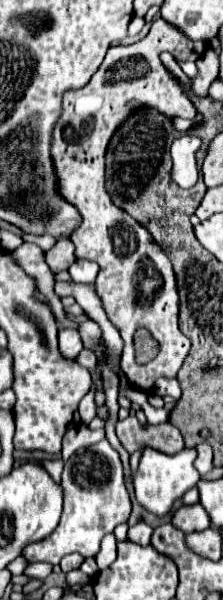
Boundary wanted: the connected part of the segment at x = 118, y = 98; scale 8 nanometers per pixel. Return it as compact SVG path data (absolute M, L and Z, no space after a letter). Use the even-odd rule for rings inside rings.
M162 18L154 20L146 38L128 46L110 46L92 80L84 88L64 94L64 112L52 134L52 158L60 190L82 214L80 228L70 236L76 246L76 256L98 262L100 272L96 278L96 292L108 320L118 328L124 340L120 368L130 386L150 394L154 392L158 378L176 378L176 372L190 352L190 340L178 328L178 290L168 256L148 234L148 230L120 210L106 192L106 148L112 140L112 132L116 132L122 122L126 122L128 114L134 114L140 106L154 108L168 118L192 120L198 112L188 94L182 90L178 78L162 64L160 54L170 52L176 62L195 62L204 50L206 42L192 42ZM140 328L150 330L152 338L160 344L158 358L142 366L130 362L132 332Z

